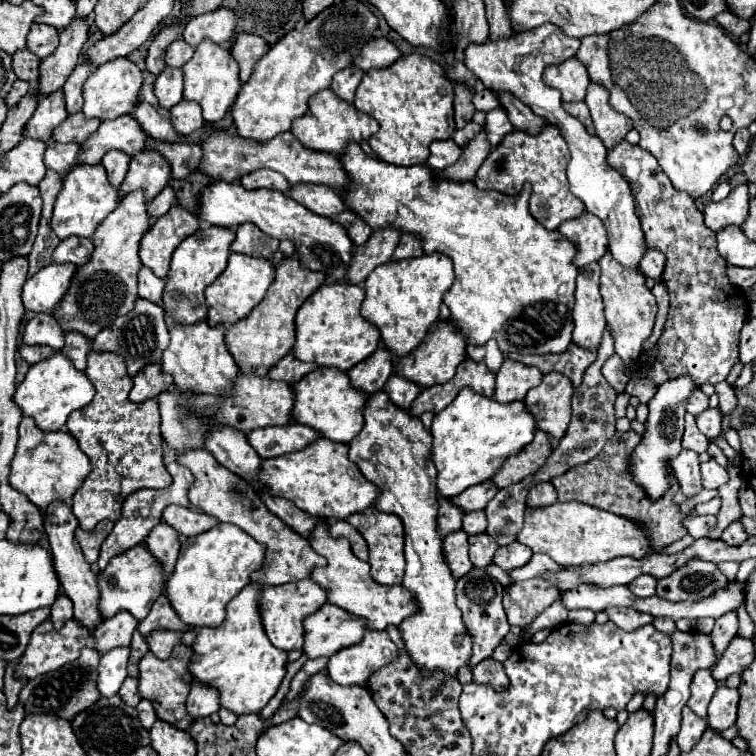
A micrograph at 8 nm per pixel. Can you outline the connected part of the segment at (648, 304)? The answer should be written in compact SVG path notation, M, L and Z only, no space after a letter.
M606 253L598 263L602 267L600 293L606 307L606 325L614 337L616 355L624 361L626 367L632 367L642 353L646 339L652 335L658 305L652 291L646 287L644 275L640 271L632 273L630 269L620 269L620 263L612 257L612 253Z

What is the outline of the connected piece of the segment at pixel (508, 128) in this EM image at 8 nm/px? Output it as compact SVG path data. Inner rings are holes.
M498 107L486 115L486 129L488 129L488 141L492 147L496 147L504 139L504 135L514 131L514 127L502 107Z

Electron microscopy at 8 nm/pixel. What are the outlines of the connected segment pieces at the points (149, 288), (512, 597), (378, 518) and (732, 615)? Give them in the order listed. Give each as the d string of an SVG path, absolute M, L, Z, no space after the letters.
M142 267L138 273L138 295L142 299L158 303L162 299L162 291L164 291L164 279L158 279L148 267Z
M544 579L510 583L504 589L504 609L510 625L526 627L532 619L560 597L560 589Z
M372 507L372 509L366 509L364 513L354 513L352 517L348 517L348 523L354 525L368 543L368 563L371 567L371 577L382 585L402 583L406 559L404 559L404 529L402 529L400 517L390 515L390 513L382 513L376 507Z
M736 611L724 613L722 617L716 619L716 625L714 625L710 637L712 637L712 643L716 645L716 653L718 653L718 655L720 655L720 653L728 647L728 643L736 637L736 631L738 631L738 615L736 615Z

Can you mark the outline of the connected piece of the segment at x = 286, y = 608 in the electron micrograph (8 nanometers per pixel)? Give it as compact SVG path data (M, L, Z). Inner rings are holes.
M306 577L304 581L296 581L292 585L266 587L262 593L262 601L260 601L260 613L262 613L266 635L272 641L272 645L284 651L302 649L304 647L304 619L316 613L326 601L328 599L326 599L324 589L310 577Z

